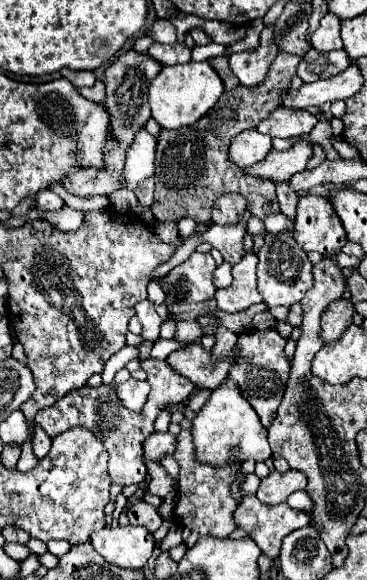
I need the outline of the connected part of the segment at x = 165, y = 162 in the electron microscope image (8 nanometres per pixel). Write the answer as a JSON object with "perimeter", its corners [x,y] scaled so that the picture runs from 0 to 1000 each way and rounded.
{"perimeter":[[[757,91],[714,147],[692,153],[649,147],[632,157],[610,157],[594,178],[540,209],[540,216],[529,212],[490,222],[436,226],[425,250],[425,326],[414,350],[414,371],[431,381],[485,384],[501,374],[523,374],[534,384],[561,388],[578,381],[572,364],[589,340],[610,333],[654,333],[676,347],[681,371],[698,378],[719,381],[719,374],[763,367],[747,316],[736,316],[730,309],[692,309],[670,302],[654,288],[632,284],[632,278],[621,278],[621,243],[670,222],[692,222],[719,202],[763,184],[763,160],[790,150],[812,109],[817,98]]]}

